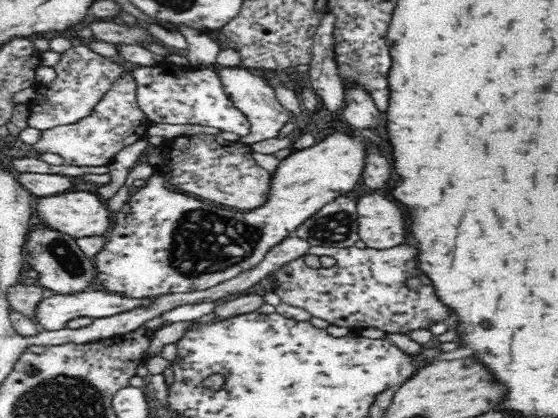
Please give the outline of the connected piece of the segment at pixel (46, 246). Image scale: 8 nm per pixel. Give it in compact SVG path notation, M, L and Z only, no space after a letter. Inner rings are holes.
M35 224L29 232L26 240L26 266L38 272L37 278L41 287L54 290L56 294L78 294L88 290L94 278L96 278L96 267L92 258L86 258L76 242L75 238L50 230L44 225Z

